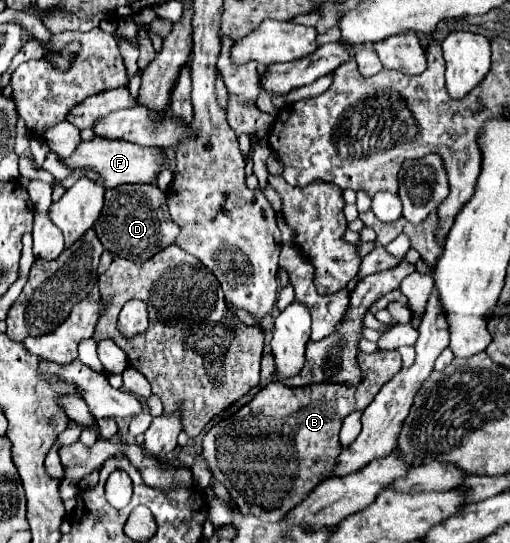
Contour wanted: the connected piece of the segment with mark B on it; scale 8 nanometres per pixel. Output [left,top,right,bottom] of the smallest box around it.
[203,350,401,520]

